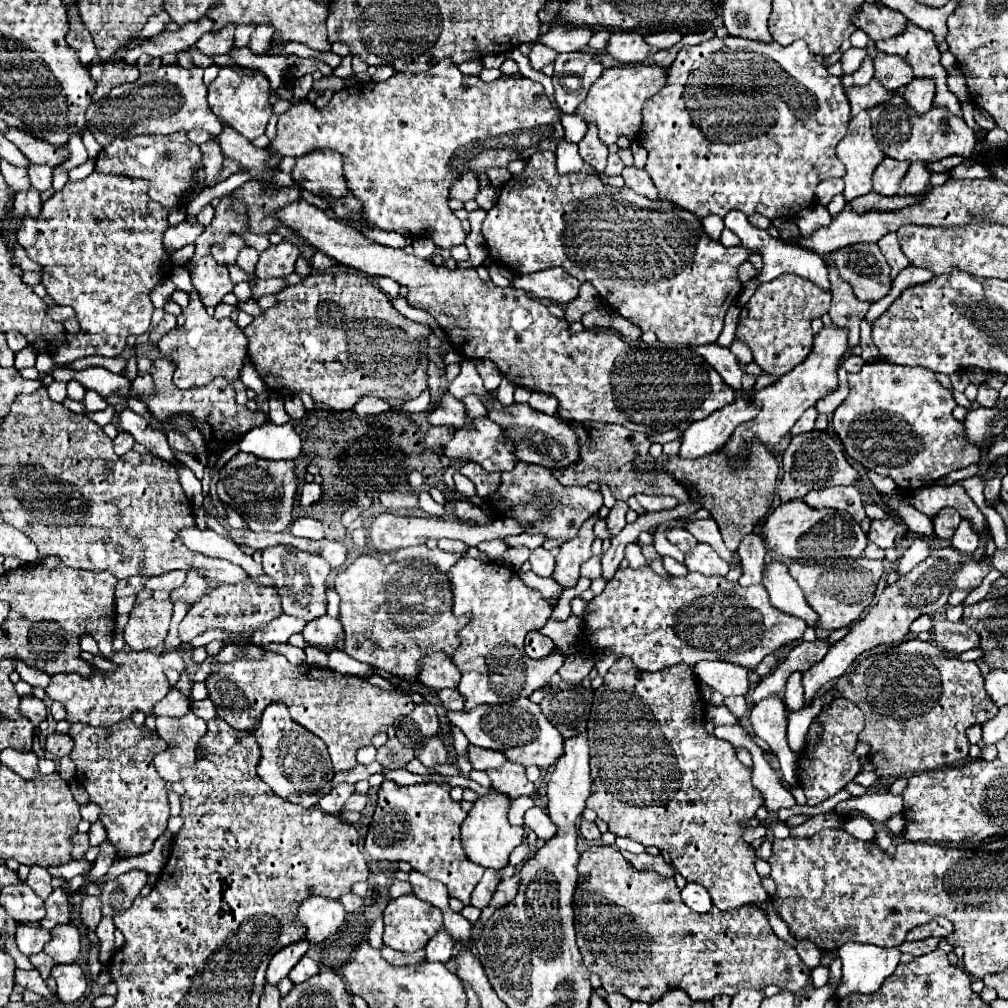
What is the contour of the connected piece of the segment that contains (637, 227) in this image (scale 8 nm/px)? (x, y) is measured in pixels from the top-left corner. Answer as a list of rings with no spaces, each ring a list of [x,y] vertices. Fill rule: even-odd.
[[[538,150],[534,152],[528,160],[526,160],[526,166],[524,166],[524,172],[522,174],[514,174],[502,188],[500,188],[500,196],[498,196],[498,202],[486,212],[486,218],[484,218],[484,224],[482,224],[482,234],[486,238],[486,244],[488,244],[488,250],[490,250],[490,256],[494,258],[494,262],[502,264],[502,266],[508,266],[514,274],[532,274],[532,272],[540,272],[540,270],[548,270],[548,268],[554,268],[554,266],[560,266],[564,268],[570,276],[578,278],[580,282],[590,282],[600,300],[604,304],[608,304],[610,308],[618,310],[620,316],[624,316],[626,320],[630,320],[632,324],[636,324],[642,332],[654,332],[656,338],[660,342],[670,342],[670,344],[676,344],[676,346],[688,346],[688,344],[712,344],[718,340],[720,332],[722,332],[722,324],[724,324],[724,316],[728,312],[728,308],[736,302],[736,298],[740,296],[742,292],[742,282],[738,280],[736,276],[736,270],[742,262],[748,260],[748,256],[752,254],[752,250],[744,248],[742,244],[740,246],[732,246],[732,248],[726,248],[722,246],[720,240],[712,240],[706,236],[706,232],[702,230],[702,222],[698,216],[694,216],[692,212],[680,208],[680,206],[674,206],[670,200],[664,200],[664,198],[658,198],[658,200],[650,200],[646,196],[640,196],[636,194],[634,190],[630,190],[628,186],[624,188],[614,188],[614,186],[604,186],[602,180],[598,178],[598,174],[588,174],[588,172],[568,172],[568,174],[560,174],[556,170],[556,156],[554,152],[546,152],[546,150]]]

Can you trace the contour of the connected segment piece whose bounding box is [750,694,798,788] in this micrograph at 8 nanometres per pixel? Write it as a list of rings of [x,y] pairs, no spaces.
[[[772,694],[764,700],[760,700],[752,712],[750,712],[750,726],[752,734],[762,738],[770,744],[770,748],[776,752],[780,760],[780,772],[782,780],[796,788],[796,754],[788,748],[786,742],[786,718],[784,718],[784,700],[778,694]]]

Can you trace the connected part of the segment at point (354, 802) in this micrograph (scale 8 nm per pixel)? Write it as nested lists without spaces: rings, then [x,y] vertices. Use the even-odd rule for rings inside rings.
[[[352,794],[348,798],[348,802],[344,804],[344,810],[356,810],[356,812],[362,812],[364,806],[366,806],[366,794]]]

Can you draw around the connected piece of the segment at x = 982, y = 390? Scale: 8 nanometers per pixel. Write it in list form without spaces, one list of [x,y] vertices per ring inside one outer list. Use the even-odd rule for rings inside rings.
[[[982,384],[982,386],[978,388],[978,398],[976,398],[976,400],[978,400],[978,402],[980,402],[980,406],[984,406],[984,408],[996,406],[996,402],[998,402],[998,392],[996,392],[996,390],[992,390],[990,386]]]

